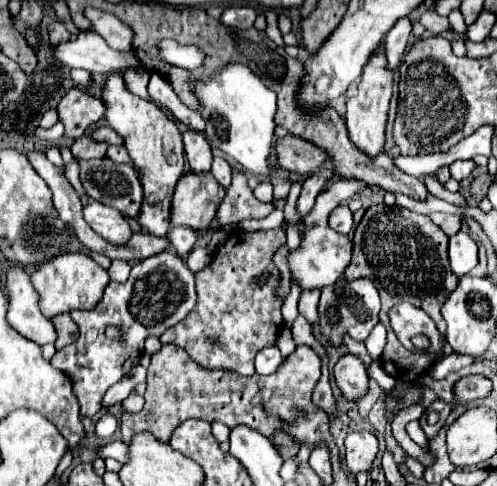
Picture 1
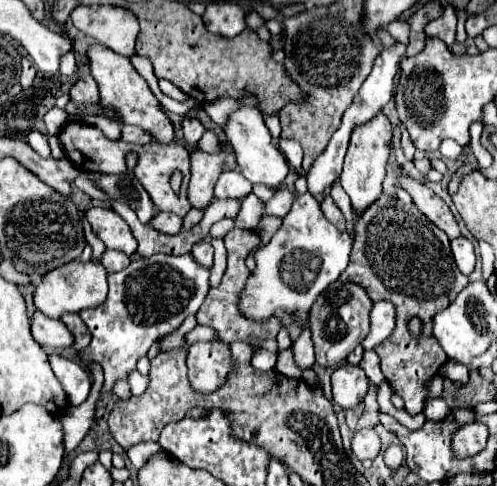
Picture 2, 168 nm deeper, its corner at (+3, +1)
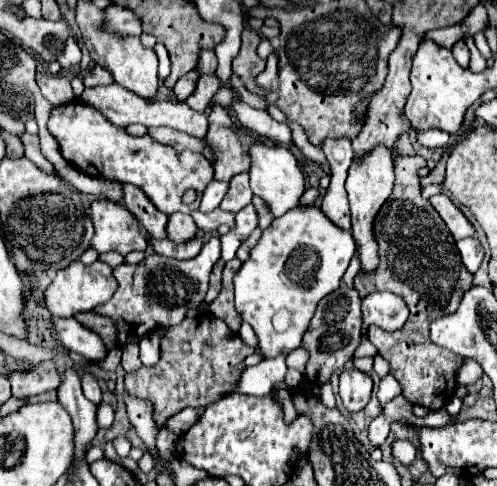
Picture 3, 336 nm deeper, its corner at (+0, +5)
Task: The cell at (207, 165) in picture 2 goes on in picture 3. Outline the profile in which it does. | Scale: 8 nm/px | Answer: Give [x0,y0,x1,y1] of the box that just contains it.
[205,108,251,180]

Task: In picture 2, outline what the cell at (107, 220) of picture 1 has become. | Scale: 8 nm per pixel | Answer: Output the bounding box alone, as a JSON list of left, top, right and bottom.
[86,206,138,256]

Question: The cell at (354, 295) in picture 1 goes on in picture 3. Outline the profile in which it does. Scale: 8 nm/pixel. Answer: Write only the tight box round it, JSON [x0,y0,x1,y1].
[303,284,361,384]

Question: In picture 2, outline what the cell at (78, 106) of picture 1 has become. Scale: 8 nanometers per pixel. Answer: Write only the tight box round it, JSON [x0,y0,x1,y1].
[70,74,100,102]

